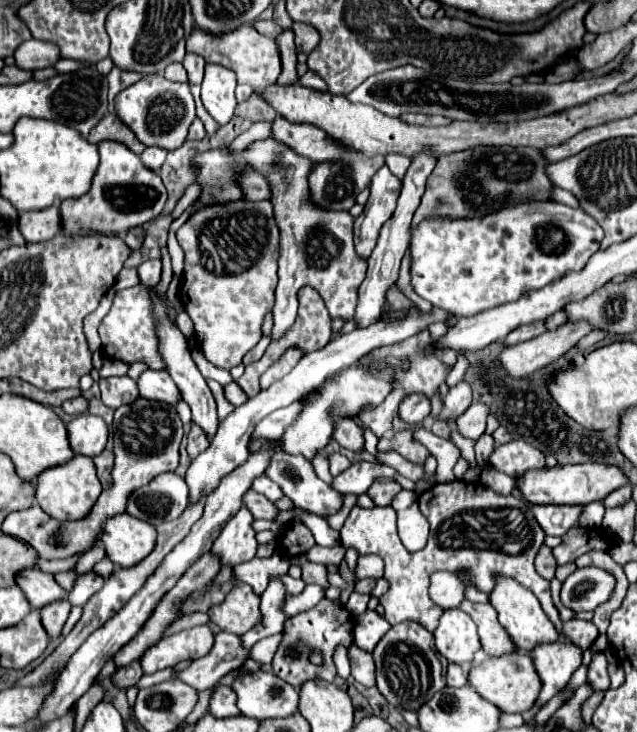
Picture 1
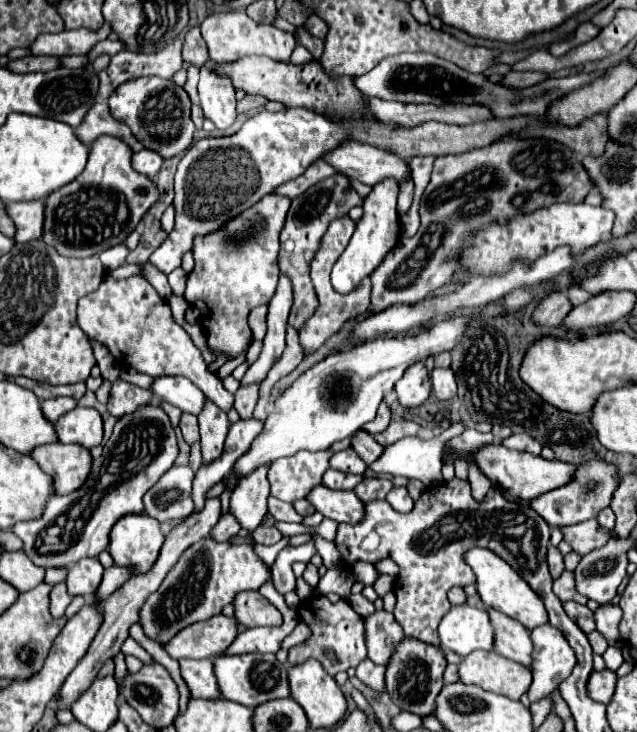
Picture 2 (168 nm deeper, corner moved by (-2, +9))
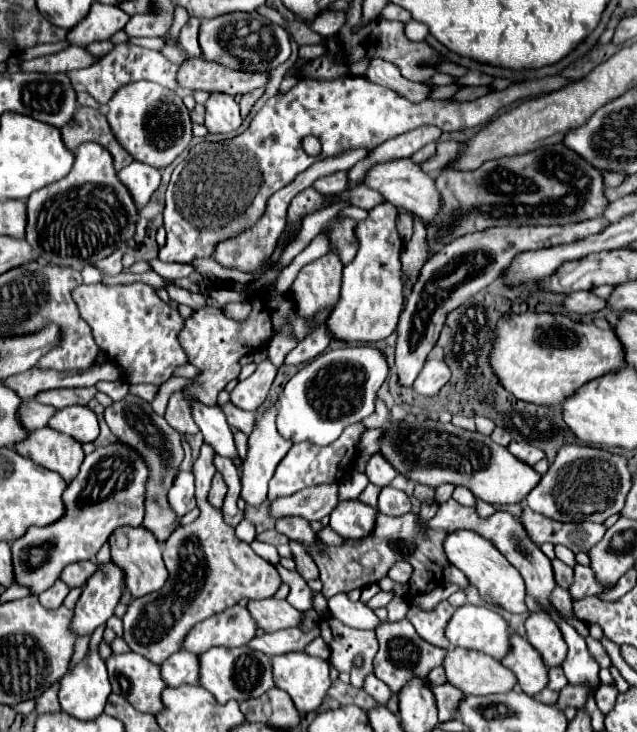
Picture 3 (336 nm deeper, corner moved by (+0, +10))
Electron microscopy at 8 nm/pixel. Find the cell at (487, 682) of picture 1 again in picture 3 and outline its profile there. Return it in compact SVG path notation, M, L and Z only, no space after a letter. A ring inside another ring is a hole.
M452 647L442 661L448 683L466 695L494 695L510 691L516 681L514 673L500 661L474 649Z

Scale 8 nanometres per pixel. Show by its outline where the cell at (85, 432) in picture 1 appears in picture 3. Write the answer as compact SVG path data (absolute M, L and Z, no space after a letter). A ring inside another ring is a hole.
M72 405L72 407L64 407L64 409L56 411L48 425L60 433L74 437L80 443L90 443L100 433L94 411L90 411L88 407L82 407L82 405Z

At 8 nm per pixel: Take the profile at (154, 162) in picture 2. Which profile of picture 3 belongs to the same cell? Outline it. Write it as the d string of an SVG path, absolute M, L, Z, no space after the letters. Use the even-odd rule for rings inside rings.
M132 161L126 169L118 171L118 179L130 191L132 201L134 201L136 209L140 211L150 201L152 193L158 189L160 171L150 165L142 165L138 161Z

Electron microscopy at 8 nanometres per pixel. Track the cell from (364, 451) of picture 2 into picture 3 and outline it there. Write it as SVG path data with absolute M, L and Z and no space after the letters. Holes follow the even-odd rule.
M380 453L372 455L372 459L368 461L368 465L366 465L366 475L368 475L370 483L374 483L374 485L380 487L380 489L388 487L388 485L392 483L392 479L396 477L392 465L388 465L388 461L386 461Z

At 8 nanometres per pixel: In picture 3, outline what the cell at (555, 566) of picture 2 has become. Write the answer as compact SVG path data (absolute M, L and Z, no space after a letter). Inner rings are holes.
M554 559L554 561L552 561L552 567L554 567L556 583L558 583L562 589L570 589L570 585L574 583L574 571L572 571L572 567L564 565L560 559Z

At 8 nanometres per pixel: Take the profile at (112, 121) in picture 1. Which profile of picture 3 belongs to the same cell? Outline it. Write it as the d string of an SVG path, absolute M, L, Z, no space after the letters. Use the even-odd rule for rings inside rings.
M78 107L72 121L68 121L62 129L62 141L64 145L74 151L80 143L86 141L94 141L98 145L102 145L104 149L110 151L112 159L114 159L114 169L120 171L122 167L130 165L134 159L118 145L114 133L110 131L110 125L106 121L106 117L98 111L98 109L90 109L90 107Z

